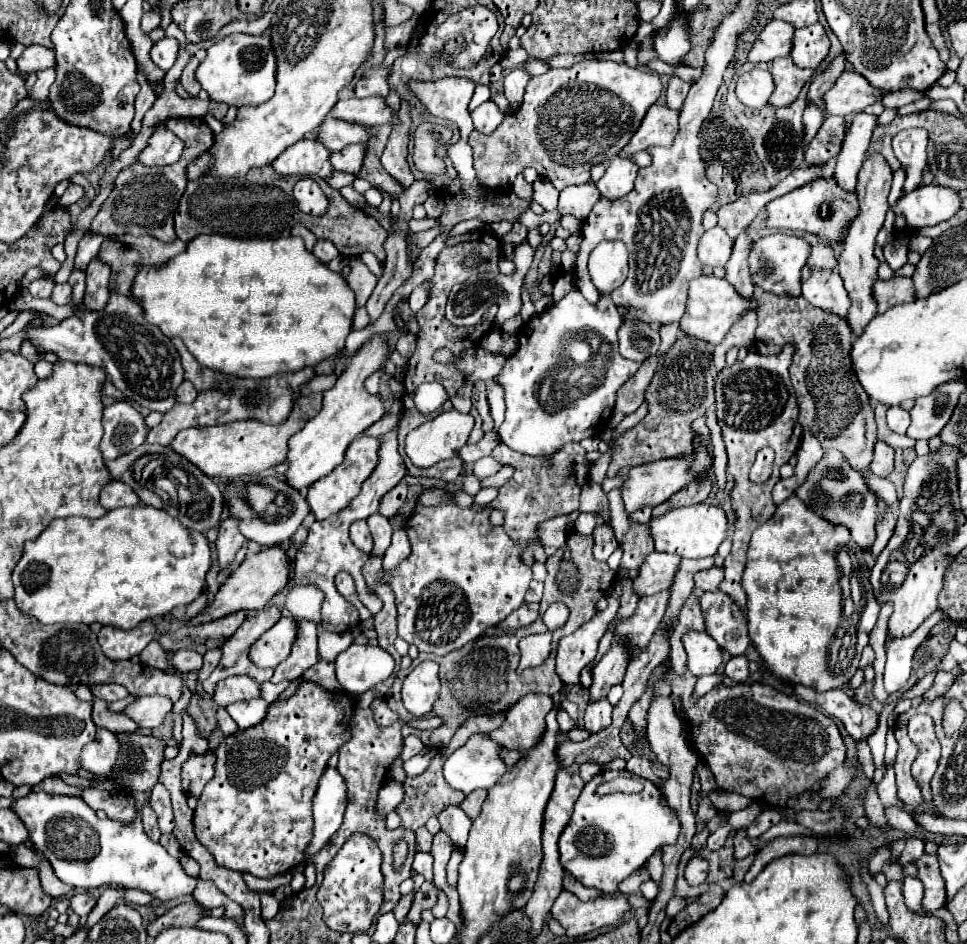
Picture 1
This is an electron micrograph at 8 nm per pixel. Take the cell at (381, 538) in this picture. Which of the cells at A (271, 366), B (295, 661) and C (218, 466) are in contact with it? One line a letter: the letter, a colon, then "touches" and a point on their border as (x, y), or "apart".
A: apart
B: apart
C: apart

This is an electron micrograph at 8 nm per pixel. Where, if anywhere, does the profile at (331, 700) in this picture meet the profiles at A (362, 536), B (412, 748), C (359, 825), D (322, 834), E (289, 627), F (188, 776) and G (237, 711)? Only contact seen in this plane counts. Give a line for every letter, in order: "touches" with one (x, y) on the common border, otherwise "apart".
A: apart
B: apart
C: touches (348, 730)
D: touches (312, 817)
E: apart
F: touches (214, 770)
G: touches (258, 722)

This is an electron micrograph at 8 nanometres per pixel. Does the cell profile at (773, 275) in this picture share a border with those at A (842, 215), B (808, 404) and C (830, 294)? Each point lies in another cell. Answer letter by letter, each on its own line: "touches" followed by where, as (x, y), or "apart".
A: touches (785, 230)
B: touches (775, 293)
C: touches (800, 279)

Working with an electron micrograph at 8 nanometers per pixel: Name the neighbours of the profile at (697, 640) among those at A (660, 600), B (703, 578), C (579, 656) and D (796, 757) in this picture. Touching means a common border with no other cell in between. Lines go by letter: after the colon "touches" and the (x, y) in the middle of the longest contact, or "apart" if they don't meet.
A: apart
B: apart
C: apart
D: touches (692, 672)

